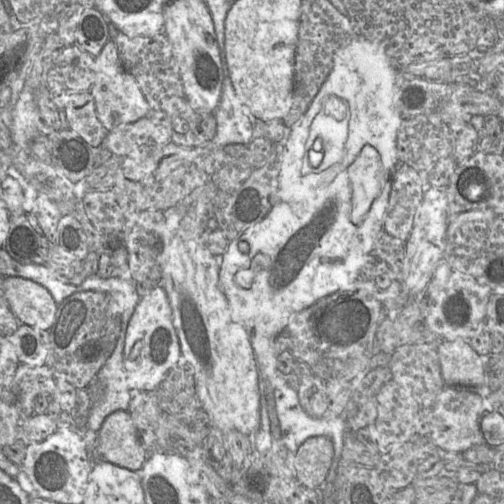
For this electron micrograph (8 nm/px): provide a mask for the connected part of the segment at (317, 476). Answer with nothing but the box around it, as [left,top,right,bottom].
[293,436,334,488]

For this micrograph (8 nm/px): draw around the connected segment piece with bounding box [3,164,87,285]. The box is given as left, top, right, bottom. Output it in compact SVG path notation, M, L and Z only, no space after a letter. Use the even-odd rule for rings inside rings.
M13 164L9 166L7 176L20 184L23 191L23 205L19 214L9 213L9 230L3 248L13 259L22 264L45 264L59 280L72 285L82 284L87 278L84 260L78 259L58 244L51 244L44 236L37 217L34 215L33 205L39 192Z

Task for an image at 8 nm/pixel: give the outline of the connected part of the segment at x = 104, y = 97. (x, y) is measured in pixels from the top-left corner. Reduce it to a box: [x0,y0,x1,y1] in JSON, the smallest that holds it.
[90,40,151,131]

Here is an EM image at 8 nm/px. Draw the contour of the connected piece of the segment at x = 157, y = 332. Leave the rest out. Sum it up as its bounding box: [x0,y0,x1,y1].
[124,285,180,392]

